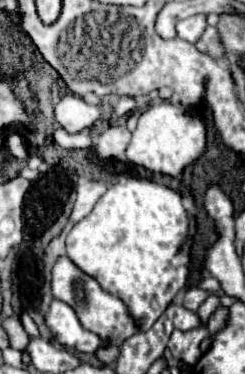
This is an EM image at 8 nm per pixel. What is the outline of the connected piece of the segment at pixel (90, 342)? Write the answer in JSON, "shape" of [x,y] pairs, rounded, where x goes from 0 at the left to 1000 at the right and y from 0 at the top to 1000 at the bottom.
{"shape":[[[208,805],[200,832],[184,837],[184,869],[200,874],[216,906],[241,912],[257,928],[331,944],[388,944],[412,928],[412,906],[388,890],[339,880],[306,832],[257,805]]]}

